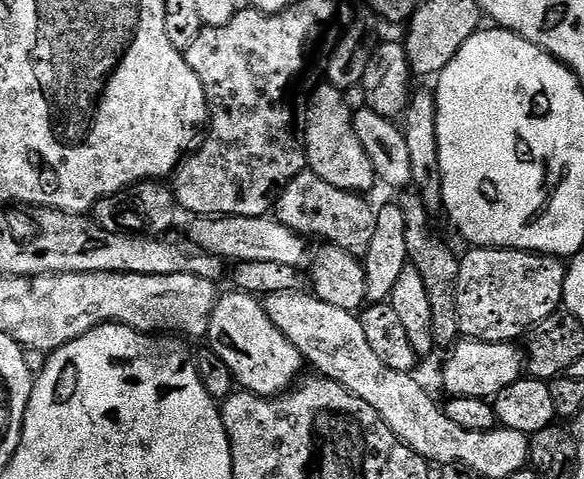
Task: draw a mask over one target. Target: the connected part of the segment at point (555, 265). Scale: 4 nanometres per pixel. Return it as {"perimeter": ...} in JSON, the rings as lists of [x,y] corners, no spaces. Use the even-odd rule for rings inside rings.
{"perimeter":[[[475,247],[462,256],[457,277],[457,313],[467,339],[515,343],[563,307],[568,264],[554,255]]]}

